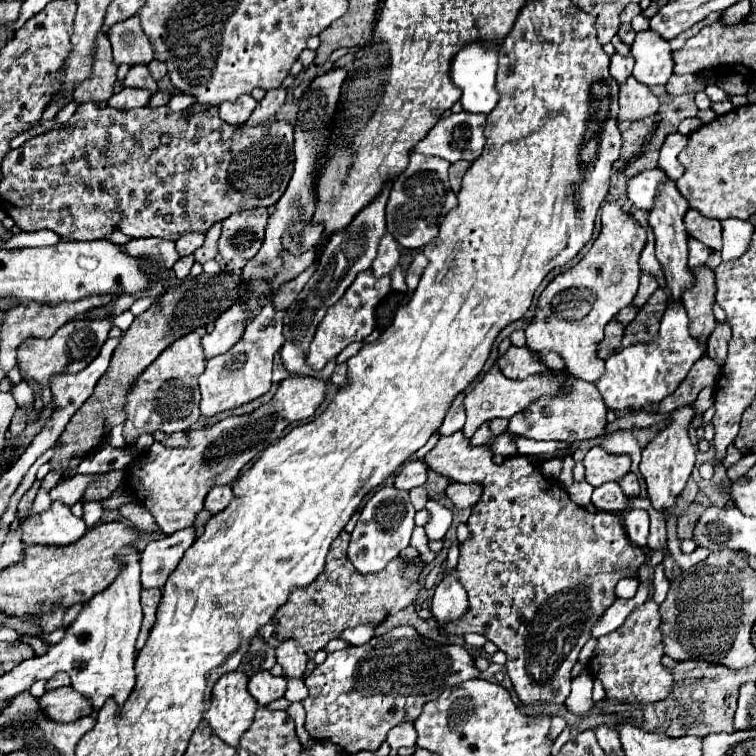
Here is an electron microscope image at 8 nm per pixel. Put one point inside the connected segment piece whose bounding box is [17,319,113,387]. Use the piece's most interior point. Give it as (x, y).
(75, 345)

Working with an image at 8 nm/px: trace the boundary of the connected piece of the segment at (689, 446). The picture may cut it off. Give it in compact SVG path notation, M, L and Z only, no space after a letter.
M691 405L679 407L671 413L671 425L665 427L645 449L643 449L643 459L641 459L641 473L647 483L647 495L657 511L669 511L675 507L677 497L687 485L687 479L691 477L691 471L695 467L695 447L687 435L687 427L691 423L693 409Z

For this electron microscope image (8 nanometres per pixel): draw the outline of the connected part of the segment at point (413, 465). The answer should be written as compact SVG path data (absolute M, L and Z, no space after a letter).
M409 459L405 461L395 475L395 487L397 489L413 489L413 487L421 487L427 481L427 467L423 461L419 459Z

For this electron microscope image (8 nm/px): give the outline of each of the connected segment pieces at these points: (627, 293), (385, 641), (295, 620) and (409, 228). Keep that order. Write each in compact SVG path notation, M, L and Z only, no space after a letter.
M603 205L601 221L603 229L591 251L577 265L559 273L547 285L539 297L535 317L525 329L527 347L531 351L557 351L567 363L567 373L589 383L597 383L605 371L605 361L595 357L605 325L615 319L621 309L631 305L637 295L641 277L639 255L647 243L645 229L621 205Z
M395 627L385 635L373 637L367 645L329 653L325 663L317 665L317 669L305 677L305 685L309 689L309 697L303 701L303 707L307 711L305 729L311 739L331 741L347 755L355 755L359 751L375 753L385 743L387 733L393 727L401 723L413 723L427 701L435 699L449 687L479 677L479 673L481 671L475 667L475 661L465 647L431 641L427 637L421 637L413 627Z
M347 531L339 533L339 537L331 543L323 573L319 573L311 585L293 589L287 603L275 611L263 629L259 629L259 637L269 647L277 647L285 639L295 639L303 645L307 657L313 659L315 653L325 649L331 639L339 639L345 629L365 623L381 623L389 615L395 615L419 599L419 589L423 585L419 579L409 581L403 577L405 561L401 557L391 559L387 563L387 569L379 573L359 573L347 557L349 537L351 535Z
M411 153L409 167L391 185L391 195L387 201L387 231L405 249L423 249L439 233L439 225L445 215L457 207L457 195L453 193L447 177L449 161L441 157L427 157L421 153Z

